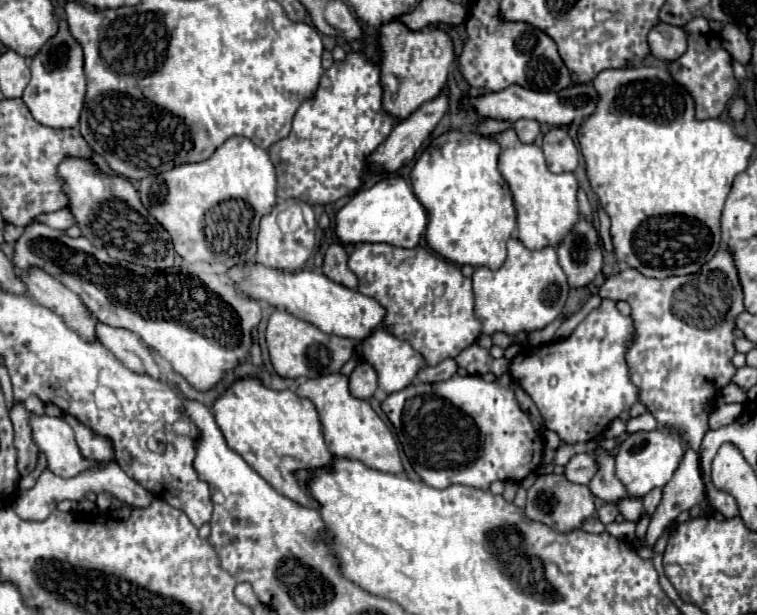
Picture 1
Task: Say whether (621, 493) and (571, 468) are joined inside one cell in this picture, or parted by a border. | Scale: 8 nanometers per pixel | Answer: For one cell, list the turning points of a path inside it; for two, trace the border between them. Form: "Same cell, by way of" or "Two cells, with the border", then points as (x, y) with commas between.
Two cells, with the border (588, 486), (594, 475), (598, 472), (599, 467), (596, 456), (593, 456), (593, 453)

